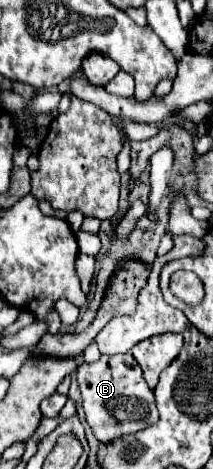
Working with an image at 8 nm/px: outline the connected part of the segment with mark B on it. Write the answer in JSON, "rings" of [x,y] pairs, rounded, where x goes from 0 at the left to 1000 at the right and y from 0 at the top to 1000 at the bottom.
{"rings":[[[610,751],[592,755],[479,755],[460,772],[376,776],[357,789],[357,810],[376,823],[385,870],[404,878],[404,900],[432,913],[432,925],[469,942],[516,942],[554,930],[620,925],[732,900],[742,874],[723,857],[723,836],[667,806],[667,789]]]}

